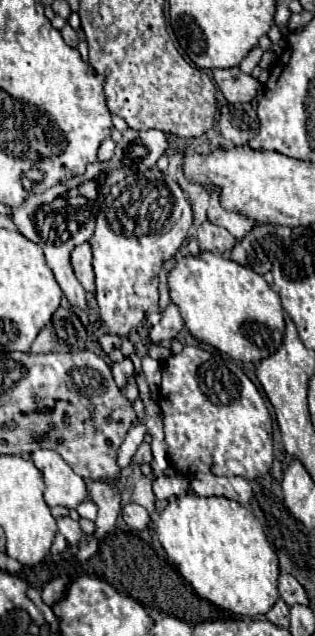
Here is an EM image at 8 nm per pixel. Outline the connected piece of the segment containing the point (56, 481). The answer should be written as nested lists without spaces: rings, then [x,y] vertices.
[[[54,450],[32,452],[32,462],[44,474],[46,482],[44,498],[48,506],[64,506],[70,510],[88,498],[84,480],[58,456],[58,452]]]

